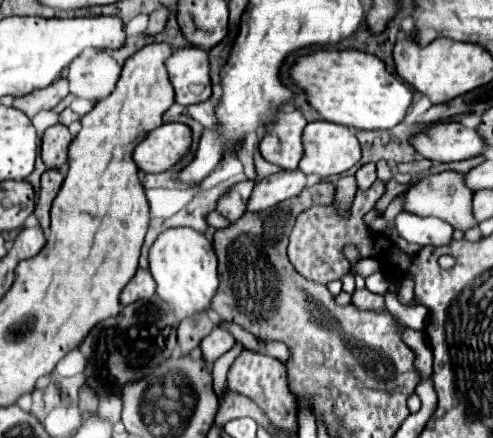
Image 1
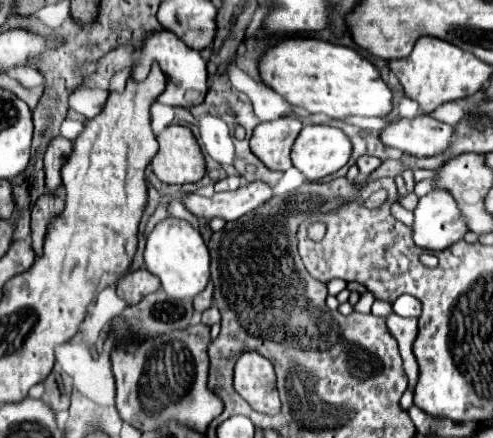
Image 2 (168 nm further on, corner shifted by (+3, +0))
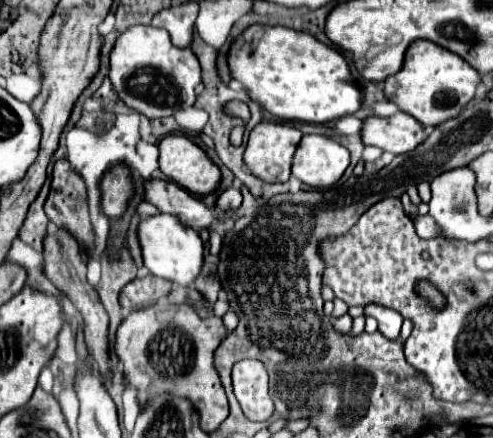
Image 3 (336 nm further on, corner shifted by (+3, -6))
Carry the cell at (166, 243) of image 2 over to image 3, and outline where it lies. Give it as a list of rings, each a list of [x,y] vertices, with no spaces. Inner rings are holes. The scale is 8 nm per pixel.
[[[155,214],[139,222],[137,236],[139,236],[141,254],[143,254],[143,264],[153,276],[171,280],[179,286],[193,284],[193,280],[197,278],[203,266],[203,242],[195,230],[191,230],[189,226],[183,226],[171,214]]]

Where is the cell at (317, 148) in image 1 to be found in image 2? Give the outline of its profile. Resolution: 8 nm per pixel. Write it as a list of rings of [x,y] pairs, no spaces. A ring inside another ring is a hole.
[[[307,124],[291,150],[293,166],[311,182],[335,174],[349,158],[351,140],[343,130],[325,124]]]

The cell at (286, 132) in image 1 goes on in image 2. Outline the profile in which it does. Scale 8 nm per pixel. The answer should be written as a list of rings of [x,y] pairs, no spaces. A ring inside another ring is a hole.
[[[277,118],[263,122],[253,130],[251,150],[269,170],[289,170],[291,168],[291,146],[299,136],[303,124],[297,118]]]

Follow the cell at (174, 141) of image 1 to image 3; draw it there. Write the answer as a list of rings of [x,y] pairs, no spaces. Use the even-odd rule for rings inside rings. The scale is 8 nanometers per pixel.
[[[169,134],[159,142],[161,172],[195,196],[213,194],[221,182],[221,170],[209,156],[183,134]]]

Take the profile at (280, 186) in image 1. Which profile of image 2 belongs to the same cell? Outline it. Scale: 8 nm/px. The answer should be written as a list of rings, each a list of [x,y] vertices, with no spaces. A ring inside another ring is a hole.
[[[249,182],[241,186],[235,192],[215,192],[211,198],[199,196],[199,194],[187,194],[183,198],[183,204],[195,214],[203,218],[225,218],[225,220],[237,220],[243,214],[259,208],[259,204],[265,204],[273,198],[273,188],[265,182]]]

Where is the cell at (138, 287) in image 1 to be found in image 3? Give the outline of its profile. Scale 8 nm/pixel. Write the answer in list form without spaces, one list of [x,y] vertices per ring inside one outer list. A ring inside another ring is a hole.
[[[147,274],[145,278],[135,278],[121,290],[121,306],[123,308],[141,308],[151,306],[165,298],[171,292],[171,282]]]

